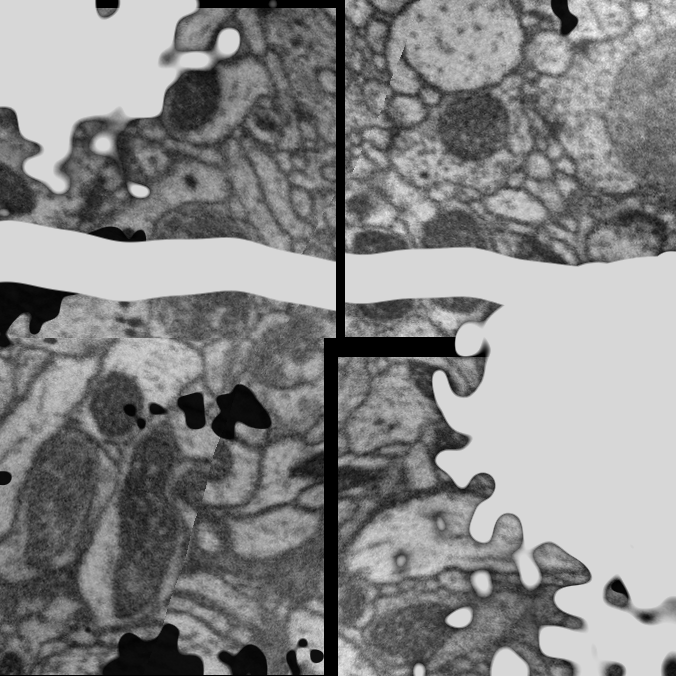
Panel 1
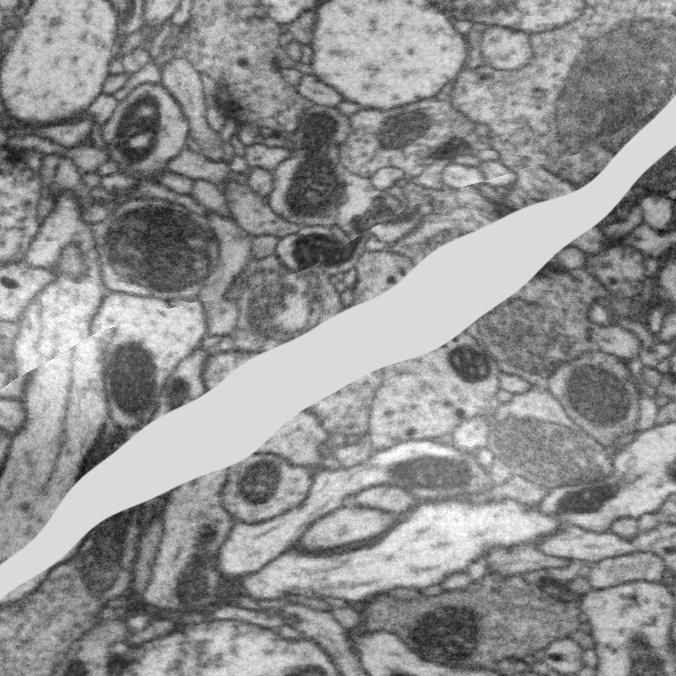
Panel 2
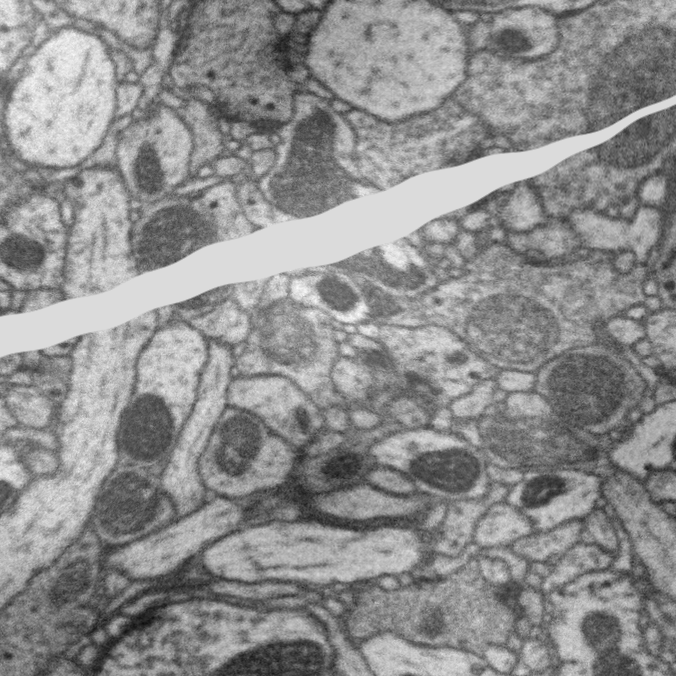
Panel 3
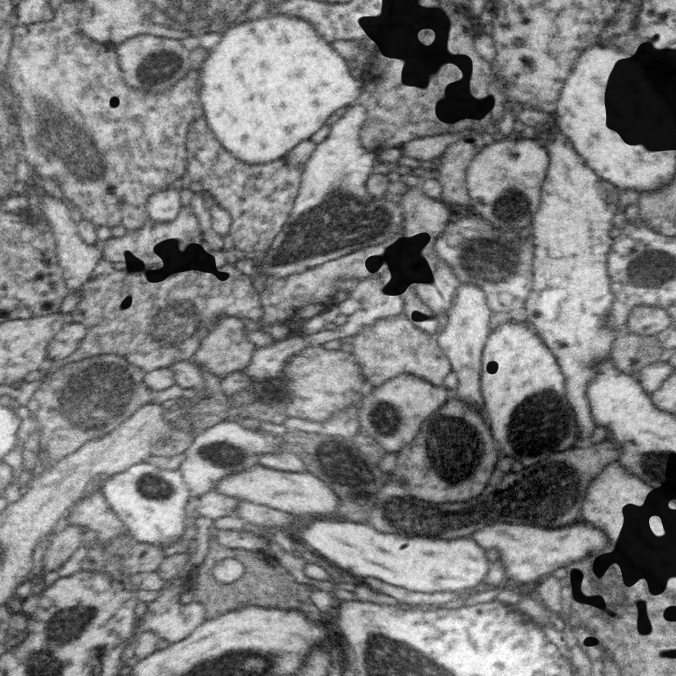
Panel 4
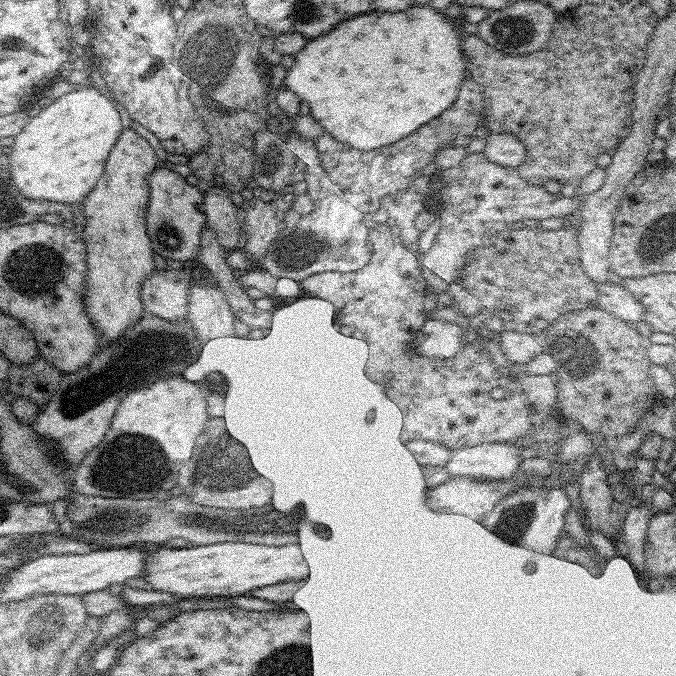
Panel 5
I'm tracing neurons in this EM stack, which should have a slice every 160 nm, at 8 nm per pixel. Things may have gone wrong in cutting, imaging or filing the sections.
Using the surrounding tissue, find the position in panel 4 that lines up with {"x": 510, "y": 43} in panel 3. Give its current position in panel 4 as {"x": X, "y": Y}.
{"x": 167, "y": 75}

